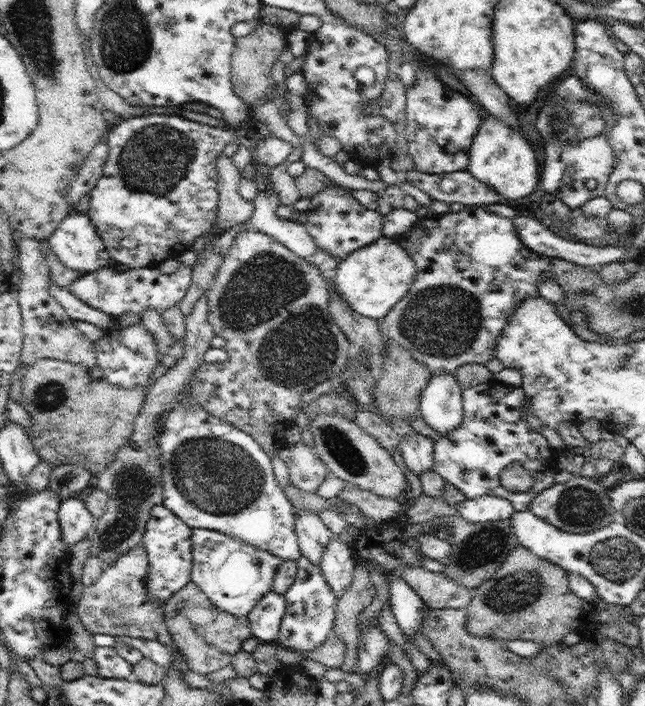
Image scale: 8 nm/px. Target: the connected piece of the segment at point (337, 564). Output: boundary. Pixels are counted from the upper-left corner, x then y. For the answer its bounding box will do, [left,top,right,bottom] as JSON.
[319,534,355,598]

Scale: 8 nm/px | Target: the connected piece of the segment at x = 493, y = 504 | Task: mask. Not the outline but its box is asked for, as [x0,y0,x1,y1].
[455,495,516,523]

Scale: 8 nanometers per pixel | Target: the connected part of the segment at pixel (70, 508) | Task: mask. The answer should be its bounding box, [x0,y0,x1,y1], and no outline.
[58,496,95,553]

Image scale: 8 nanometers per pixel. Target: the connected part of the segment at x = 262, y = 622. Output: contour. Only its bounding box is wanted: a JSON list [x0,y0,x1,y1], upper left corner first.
[248,590,286,643]

